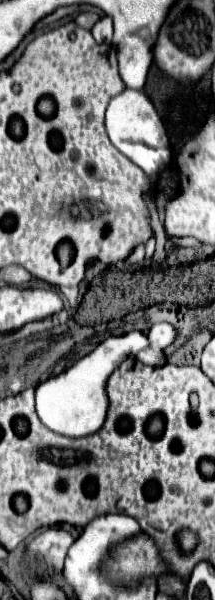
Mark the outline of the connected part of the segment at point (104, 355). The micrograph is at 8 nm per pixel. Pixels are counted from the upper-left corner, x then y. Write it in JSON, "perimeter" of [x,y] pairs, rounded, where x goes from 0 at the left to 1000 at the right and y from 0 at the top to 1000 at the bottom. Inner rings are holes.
{"perimeter":[[[628,550],[572,560],[516,560],[479,567],[423,590],[377,597],[312,620],[209,633],[163,650],[163,683],[181,700],[247,720],[363,730],[437,723],[484,707],[507,677],[498,663],[498,633],[535,613],[591,597],[628,593],[693,577],[693,567],[665,553]]]}

